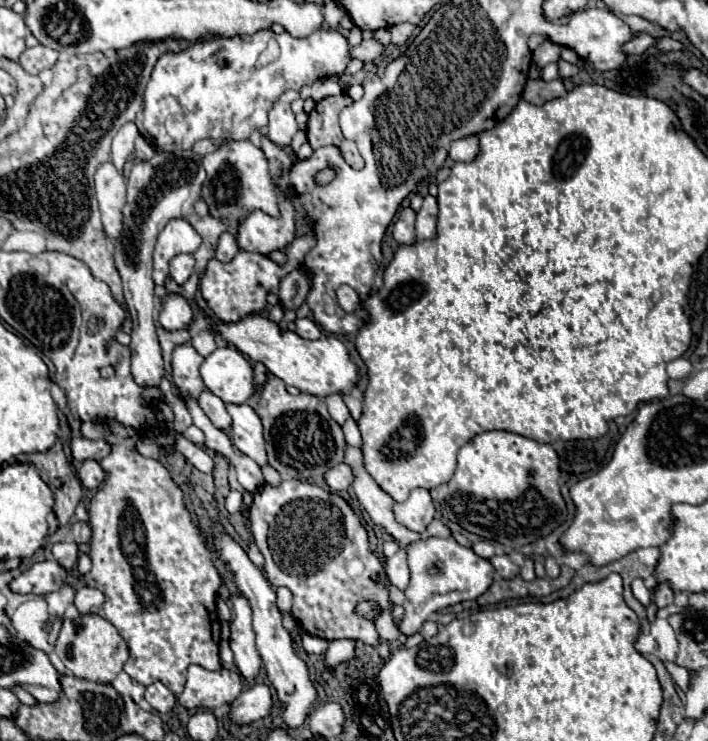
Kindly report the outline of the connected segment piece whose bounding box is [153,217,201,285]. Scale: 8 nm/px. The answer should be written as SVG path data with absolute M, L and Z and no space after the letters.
M183 217L171 219L165 229L159 233L155 251L153 251L153 281L155 285L163 285L169 275L169 259L179 253L195 253L201 245L199 233L191 227L191 223Z

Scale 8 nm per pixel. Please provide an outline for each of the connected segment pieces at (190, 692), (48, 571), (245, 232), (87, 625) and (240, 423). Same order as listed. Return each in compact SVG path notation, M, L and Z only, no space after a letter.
M191 665L179 703L187 709L217 709L229 705L241 691L243 683L237 671L221 669L215 673L201 665Z
M55 561L33 563L29 569L25 569L19 577L15 577L9 583L9 589L13 593L45 595L51 591L59 591L65 577L67 577L67 571Z
M283 197L279 205L281 217L275 219L263 211L253 211L237 227L239 247L245 251L255 251L269 255L271 251L285 251L285 247L295 239L295 207L289 197Z
M81 613L73 617L63 617L63 627L55 643L55 653L65 663L69 673L95 683L111 683L117 673L123 671L123 663L129 659L127 643L107 619Z
M225 403L225 407L233 419L233 425L231 425L233 445L241 453L255 459L259 465L265 465L267 455L263 447L263 427L255 409L251 405L235 405L235 403Z

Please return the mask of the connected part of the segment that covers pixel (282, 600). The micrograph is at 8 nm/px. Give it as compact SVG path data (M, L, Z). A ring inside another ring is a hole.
M277 587L277 607L279 611L289 611L293 603L293 593L287 587Z

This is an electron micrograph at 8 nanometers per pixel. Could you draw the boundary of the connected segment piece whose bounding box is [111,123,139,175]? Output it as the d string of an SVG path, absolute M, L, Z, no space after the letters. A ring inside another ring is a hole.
M127 123L119 129L119 133L115 135L113 139L113 165L119 169L119 173L123 175L123 167L129 159L129 155L133 153L133 145L135 145L135 139L139 137L139 131L135 127L135 123Z

